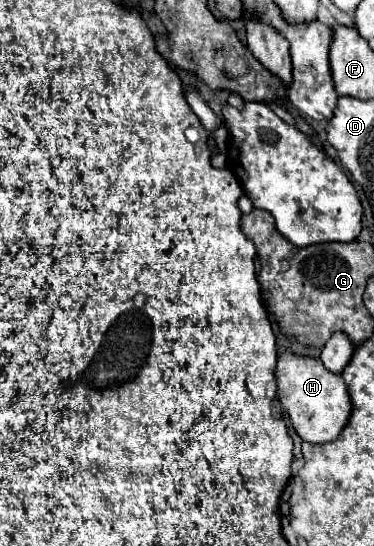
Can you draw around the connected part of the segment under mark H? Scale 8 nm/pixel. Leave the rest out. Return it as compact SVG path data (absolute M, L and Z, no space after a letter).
M283 352L275 366L277 378L277 400L289 414L289 420L297 436L305 442L325 444L335 440L351 418L351 398L341 374L329 372L319 356L301 356L293 352Z

